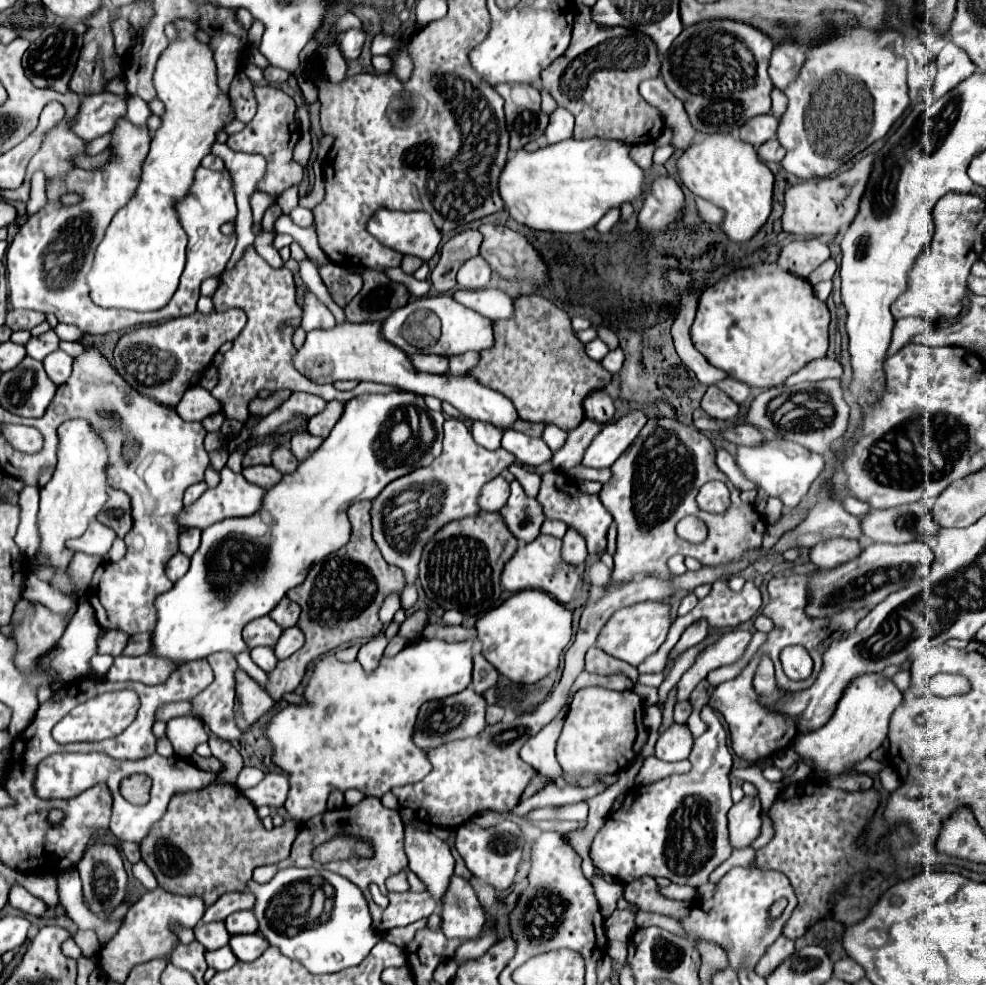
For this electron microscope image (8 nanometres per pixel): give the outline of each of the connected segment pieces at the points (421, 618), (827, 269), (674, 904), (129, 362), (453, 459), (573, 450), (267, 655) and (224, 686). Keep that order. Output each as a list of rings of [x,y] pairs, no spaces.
[[[417,612],[417,614],[409,616],[409,618],[401,624],[401,630],[399,630],[397,636],[403,636],[403,638],[417,636],[417,638],[419,638],[421,632],[423,632],[423,628],[425,628],[425,620],[427,620],[425,612]]]
[[[829,258],[829,260],[827,260],[827,262],[823,262],[817,270],[813,270],[813,272],[809,274],[809,278],[807,278],[807,280],[809,280],[811,284],[823,282],[823,280],[831,280],[831,278],[833,278],[833,274],[835,274],[835,268],[837,268],[837,266],[835,266],[835,262]]]
[[[639,878],[625,886],[625,900],[637,904],[639,910],[659,912],[673,918],[683,918],[689,914],[689,904],[679,900],[669,900],[659,894],[659,886],[653,878]]]
[[[243,310],[231,312],[213,312],[203,316],[199,312],[191,316],[181,316],[175,320],[167,320],[163,324],[141,326],[129,334],[125,334],[115,348],[115,368],[125,380],[131,378],[131,384],[137,392],[157,400],[163,406],[175,408],[185,394],[187,388],[195,386],[199,376],[211,364],[215,352],[229,340],[235,340],[243,330],[247,316]]]
[[[451,418],[451,420],[445,420],[445,438],[443,438],[443,452],[431,462],[429,468],[417,468],[409,474],[405,474],[403,478],[397,478],[393,480],[389,486],[385,486],[387,494],[381,496],[381,504],[385,506],[385,502],[389,498],[393,498],[393,494],[399,494],[401,490],[409,488],[409,486],[417,486],[417,484],[431,484],[431,482],[437,482],[437,484],[443,484],[445,486],[445,494],[443,494],[443,504],[441,504],[441,510],[435,514],[435,528],[439,530],[441,526],[445,526],[447,522],[453,522],[453,520],[459,520],[459,518],[465,518],[465,516],[473,516],[477,512],[481,512],[481,506],[479,506],[479,494],[481,494],[481,488],[493,480],[495,476],[499,476],[511,462],[513,462],[513,454],[509,454],[507,450],[503,448],[497,448],[497,450],[487,450],[479,444],[475,444],[469,428],[463,424],[463,420],[457,420],[457,418]]]
[[[583,420],[575,430],[567,432],[567,440],[561,446],[561,450],[553,452],[551,464],[555,468],[559,468],[561,472],[577,466],[583,458],[585,448],[589,446],[589,442],[595,438],[595,434],[601,430],[601,424],[591,422],[591,420]]]
[[[253,648],[251,650],[251,658],[253,658],[253,662],[259,666],[259,668],[263,668],[265,672],[269,672],[269,670],[273,670],[275,666],[277,666],[277,656],[275,656],[275,652],[273,652],[273,648]]]
[[[217,652],[209,656],[215,680],[197,698],[193,698],[195,714],[211,728],[211,732],[223,740],[239,740],[243,732],[235,724],[235,672],[237,660],[229,652]]]

